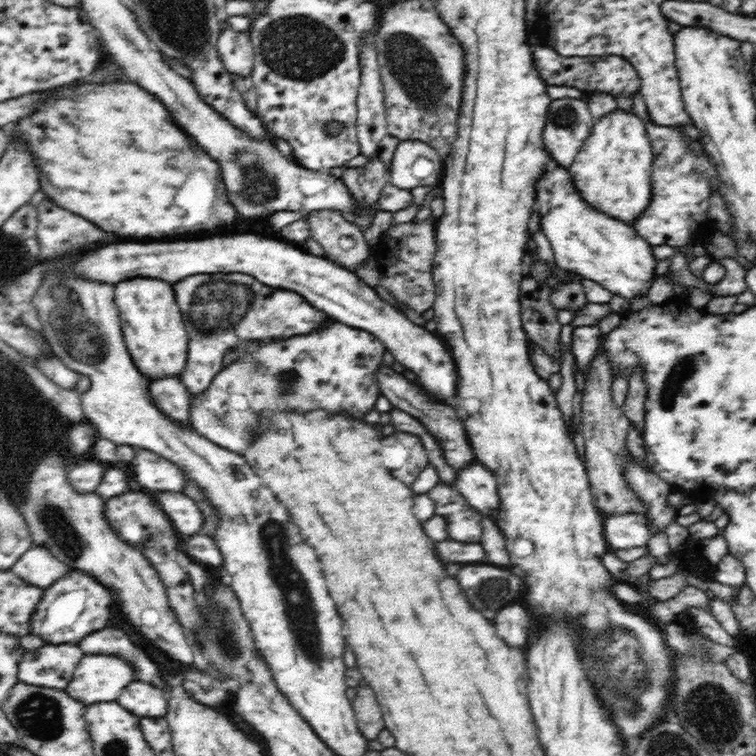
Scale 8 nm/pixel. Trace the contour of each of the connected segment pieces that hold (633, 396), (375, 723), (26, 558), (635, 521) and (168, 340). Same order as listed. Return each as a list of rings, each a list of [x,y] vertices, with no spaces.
[[[634,370],[628,376],[629,391],[626,402],[622,406],[623,414],[626,418],[637,428],[639,434],[642,436],[650,426],[646,422],[647,404],[646,393],[647,386],[643,382],[643,374],[641,370]]]
[[[366,684],[351,692],[352,709],[358,724],[358,731],[367,740],[376,740],[385,730],[383,713],[372,688]]]
[[[36,546],[27,550],[11,568],[16,576],[42,589],[52,586],[68,570],[68,565],[52,556],[48,549]]]
[[[614,514],[605,517],[605,539],[613,550],[640,548],[651,538],[648,515]]]
[[[136,278],[114,286],[123,337],[135,367],[150,381],[182,376],[188,359],[188,332],[170,284]]]

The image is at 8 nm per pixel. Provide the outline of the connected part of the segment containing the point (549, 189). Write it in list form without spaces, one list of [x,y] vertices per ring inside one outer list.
[[[556,167],[551,173],[544,172],[542,178],[536,182],[536,210],[540,211],[540,231],[546,234],[554,251],[555,264],[562,272],[581,275],[584,279],[594,281],[609,290],[613,295],[623,296],[630,301],[634,296],[648,294],[655,282],[656,259],[653,256],[653,247],[644,238],[641,238],[634,227],[624,221],[618,221],[592,208],[582,197],[573,183],[569,168]]]

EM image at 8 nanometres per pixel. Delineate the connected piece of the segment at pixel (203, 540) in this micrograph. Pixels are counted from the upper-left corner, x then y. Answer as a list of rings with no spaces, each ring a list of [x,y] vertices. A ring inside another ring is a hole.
[[[195,534],[181,536],[182,550],[192,561],[200,563],[202,566],[209,564],[213,568],[222,568],[222,553],[214,539],[209,535]]]

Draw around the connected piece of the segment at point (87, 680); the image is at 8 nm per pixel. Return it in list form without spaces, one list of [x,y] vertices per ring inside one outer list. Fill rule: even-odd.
[[[86,654],[75,666],[65,692],[86,707],[117,701],[124,686],[135,680],[133,666],[115,654]]]

